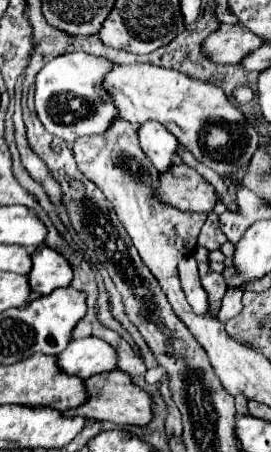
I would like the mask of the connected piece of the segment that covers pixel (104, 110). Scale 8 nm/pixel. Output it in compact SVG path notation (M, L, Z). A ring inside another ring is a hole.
M85 51L67 52L47 63L35 79L35 111L43 127L69 145L79 137L105 133L119 119L115 103L103 89L105 73L111 69L113 61Z

